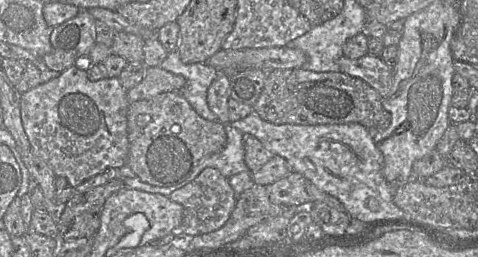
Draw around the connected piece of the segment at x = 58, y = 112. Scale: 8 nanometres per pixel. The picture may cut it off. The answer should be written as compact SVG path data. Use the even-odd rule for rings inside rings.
M87 58L45 83L24 92L20 97L21 120L32 152L41 158L58 177L65 178L76 188L84 181L108 168L119 169L128 161L128 109L127 91L117 77L90 81L86 73Z

